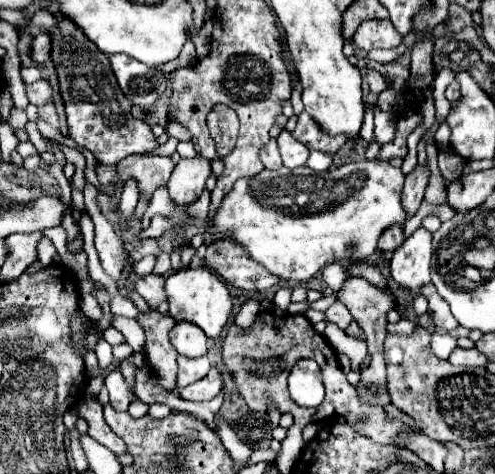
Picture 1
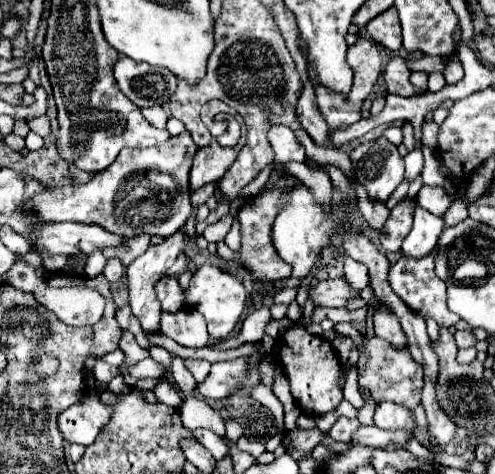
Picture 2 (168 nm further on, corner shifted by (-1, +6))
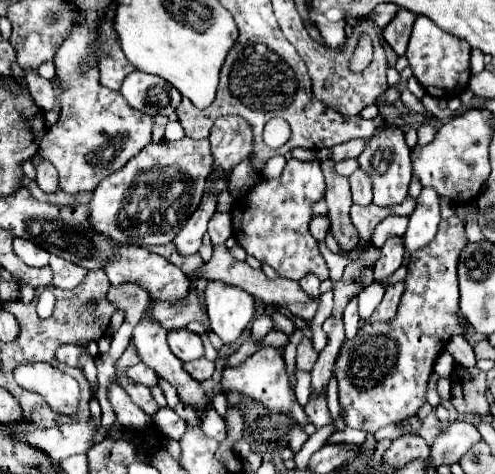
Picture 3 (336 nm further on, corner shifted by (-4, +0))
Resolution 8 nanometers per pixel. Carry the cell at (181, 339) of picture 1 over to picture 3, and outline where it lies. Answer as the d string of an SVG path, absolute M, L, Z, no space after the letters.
M175 329L167 333L167 343L173 355L181 361L195 361L203 357L203 341L199 335L187 329Z

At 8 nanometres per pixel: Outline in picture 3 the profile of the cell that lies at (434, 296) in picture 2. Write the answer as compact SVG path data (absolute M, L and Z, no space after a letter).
M457 215L443 219L435 239L427 247L421 247L421 251L411 253L397 317L391 323L367 323L351 341L343 343L335 361L335 379L347 427L361 427L367 433L375 433L389 423L415 415L425 403L427 381L435 359L453 335L465 333L457 319L457 259L465 245L467 237L461 219Z

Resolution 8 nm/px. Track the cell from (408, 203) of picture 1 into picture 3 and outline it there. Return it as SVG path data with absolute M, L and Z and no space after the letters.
M393 237L381 247L381 257L373 265L375 283L385 283L403 263L403 237Z

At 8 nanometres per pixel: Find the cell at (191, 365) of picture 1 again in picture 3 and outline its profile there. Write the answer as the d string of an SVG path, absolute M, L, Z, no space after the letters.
M201 357L201 359L197 359L197 361L183 363L183 367L185 367L185 371L187 371L193 379L197 379L199 383L203 383L203 381L211 379L211 377L213 377L213 373L215 373L215 363L207 361L205 357Z

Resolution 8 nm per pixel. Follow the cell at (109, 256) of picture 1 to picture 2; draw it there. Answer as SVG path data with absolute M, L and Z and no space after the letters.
M184 229L176 231L172 237L164 239L160 245L150 245L140 257L136 257L130 265L128 265L128 293L130 293L130 307L132 307L132 313L140 319L142 323L142 329L152 333L152 331L158 331L160 329L160 301L156 299L156 293L154 293L154 285L160 277L166 275L166 271L172 267L172 263L176 261L176 257L184 251Z

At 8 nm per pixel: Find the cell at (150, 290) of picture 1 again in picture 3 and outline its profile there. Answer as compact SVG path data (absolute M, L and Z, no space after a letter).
M191 289L191 293L179 303L155 303L153 307L149 307L149 315L153 315L153 319L157 319L157 323L161 323L161 327L165 327L167 331L183 329L191 321L199 321L205 331L211 331L207 311L199 303L195 289Z

